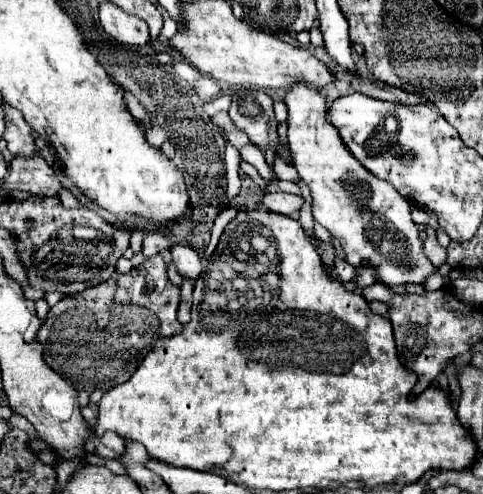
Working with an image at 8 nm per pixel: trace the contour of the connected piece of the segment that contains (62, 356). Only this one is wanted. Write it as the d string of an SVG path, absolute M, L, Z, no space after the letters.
M152 256L146 260L142 270L130 270L128 274L114 272L110 280L88 288L74 296L64 296L44 320L38 342L44 346L46 364L66 378L74 386L74 390L110 390L122 382L126 382L134 370L140 366L144 356L152 350L152 346L160 338L170 338L182 330L182 324L176 320L180 290L166 276L166 262L162 256Z

